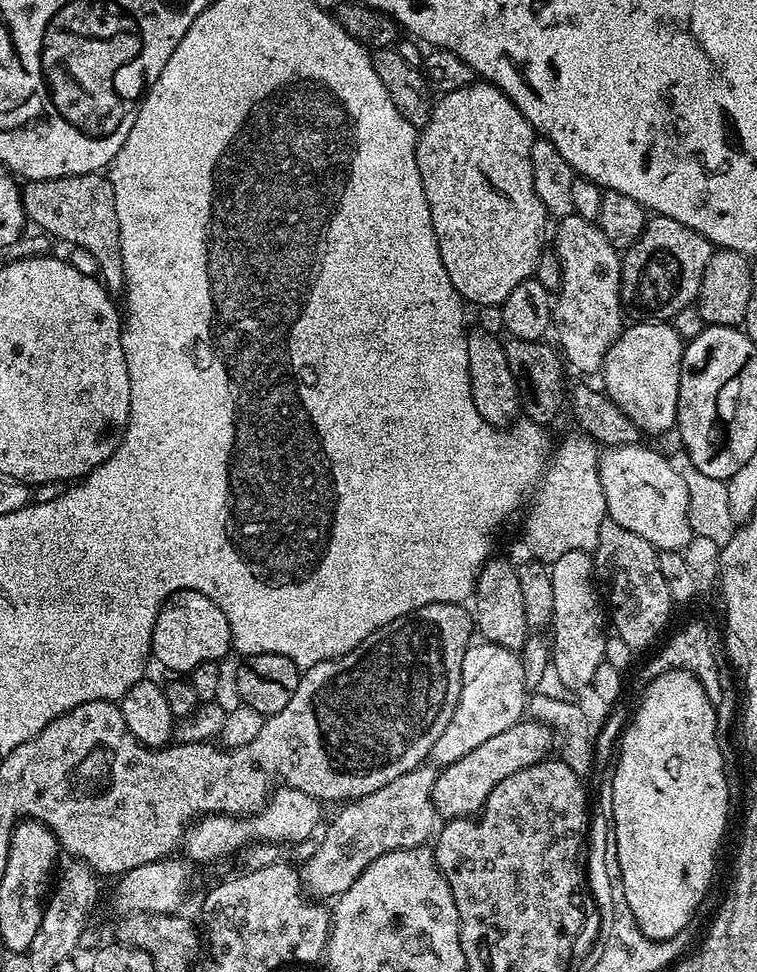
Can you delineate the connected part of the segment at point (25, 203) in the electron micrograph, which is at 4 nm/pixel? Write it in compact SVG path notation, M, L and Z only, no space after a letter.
M99 172L30 180L21 187L20 197L25 217L56 240L65 240L68 246L85 248L97 258L99 275L109 293L124 291L124 263L122 242L118 230L118 210L114 206L114 186L107 175Z

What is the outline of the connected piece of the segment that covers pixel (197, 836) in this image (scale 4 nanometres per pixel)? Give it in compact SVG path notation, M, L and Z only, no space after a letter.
M280 786L269 795L268 803L252 816L201 816L185 831L182 841L182 852L189 861L197 860L200 864L208 864L211 860L224 860L227 856L239 853L250 844L263 842L265 844L283 845L284 840L304 840L320 824L321 801L310 794L302 794L302 790L294 790L287 786Z

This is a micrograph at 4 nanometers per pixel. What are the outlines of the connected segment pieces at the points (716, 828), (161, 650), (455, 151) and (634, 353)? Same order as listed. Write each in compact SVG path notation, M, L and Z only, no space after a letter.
M670 668L666 672L653 675L640 705L636 708L632 720L627 721L618 741L618 755L610 772L613 782L613 828L616 833L616 857L620 867L620 877L624 883L626 906L630 906L630 914L636 919L636 925L651 940L674 940L680 931L692 920L696 907L704 900L708 887L712 884L712 875L716 872L716 851L724 840L724 831L728 828L728 776L724 773L724 756L720 753L720 740L716 737L717 705L706 694L702 682L685 668Z
M186 588L183 592L175 592L161 606L152 631L151 655L156 656L157 662L162 667L169 668L172 674L191 674L198 665L211 660L223 661L223 656L232 651L232 635L230 634L230 624L226 622L226 614L222 614L220 607L210 598L206 598L206 594Z
M473 82L462 90L445 92L433 103L430 118L419 129L416 138L416 161L418 162L418 174L422 174L422 186L426 194L426 202L430 206L430 218L434 222L434 234L438 238L438 250L442 254L442 266L446 266L446 274L450 274L450 282L454 282L454 290L458 290L461 300L472 306L482 304L503 304L505 298L522 281L529 279L536 271L536 264L540 260L541 252L545 251L544 227L550 223L547 210L542 206L542 198L534 190L534 178L530 166L530 150L534 139L534 130L528 125L528 120L498 90L494 85L487 82Z
M636 322L629 323L621 331L620 336L610 346L610 350L604 359L602 377L604 385L602 391L609 396L626 414L641 433L650 432L654 436L660 436L663 432L672 432L676 427L676 414L678 408L678 382L682 370L682 354L686 343L685 337L680 337L680 332L668 322Z

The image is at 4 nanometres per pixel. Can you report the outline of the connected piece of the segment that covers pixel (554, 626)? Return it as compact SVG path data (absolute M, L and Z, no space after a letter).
M567 551L551 563L550 574L554 587L554 614L550 625L552 674L570 690L587 689L596 668L605 661L605 642L608 637L595 565L589 553Z

